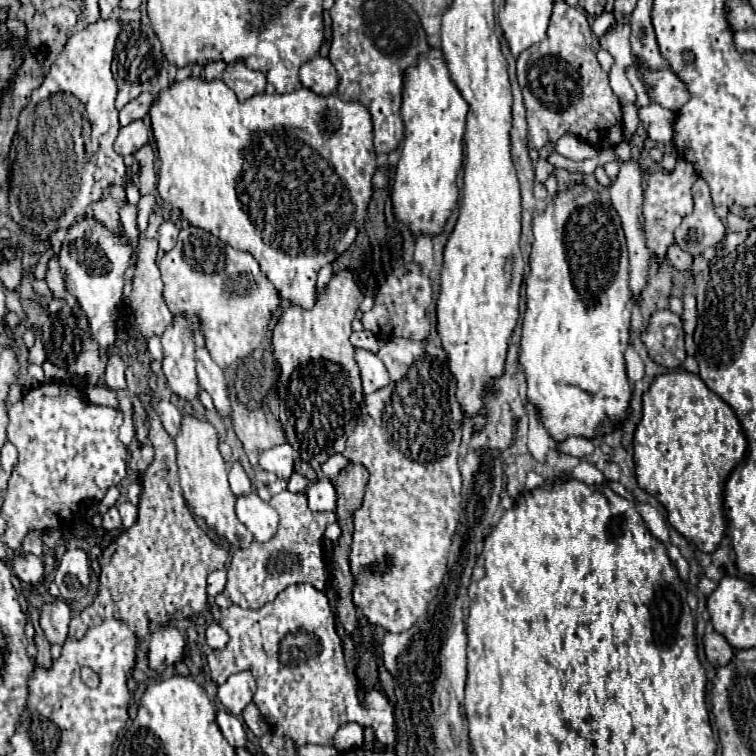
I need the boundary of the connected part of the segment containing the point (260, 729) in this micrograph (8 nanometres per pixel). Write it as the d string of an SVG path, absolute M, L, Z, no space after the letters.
M249 704L249 706L245 708L245 712L243 712L243 720L245 720L245 724L249 726L249 730L251 730L255 736L259 736L259 738L261 738L263 732L267 732L267 728L269 728L255 704Z

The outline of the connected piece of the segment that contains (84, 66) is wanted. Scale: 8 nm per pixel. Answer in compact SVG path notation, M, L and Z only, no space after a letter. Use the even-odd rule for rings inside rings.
M111 18L97 20L95 24L89 24L85 30L75 32L67 40L59 58L53 62L43 86L33 90L29 104L23 108L23 114L19 116L21 130L17 126L11 146L11 216L15 222L19 222L29 232L35 232L43 240L47 240L47 236L61 226L69 228L73 222L77 222L77 216L87 216L89 204L101 198L103 188L111 184L123 186L125 164L123 158L113 150L113 142L119 134L119 120L115 108L117 86L111 76L113 50L119 32L121 24ZM85 118L91 122L89 138L83 136L83 130L87 128Z

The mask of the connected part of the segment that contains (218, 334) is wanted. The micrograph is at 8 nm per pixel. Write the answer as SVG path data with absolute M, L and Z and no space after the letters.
M187 226L179 232L177 246L171 252L165 252L163 258L159 260L159 270L163 278L165 304L173 314L187 314L187 316L197 314L201 318L205 332L205 346L211 352L211 358L221 368L233 364L239 358L249 356L263 342L265 332L269 330L271 314L279 306L279 294L275 286L267 280L267 276L261 272L259 262L249 252L235 250L229 244L215 238L213 234L195 226Z

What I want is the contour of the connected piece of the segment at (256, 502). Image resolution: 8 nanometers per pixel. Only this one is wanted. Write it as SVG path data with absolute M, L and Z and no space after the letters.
M251 492L247 498L237 498L237 518L247 526L257 542L269 542L277 534L277 512L255 492Z

